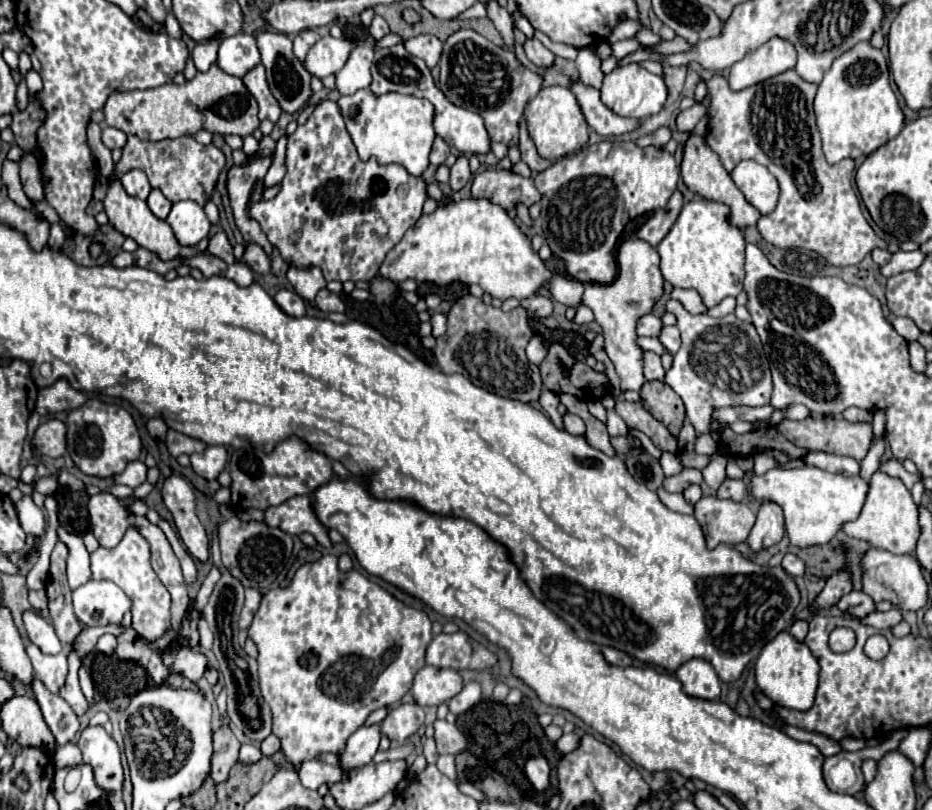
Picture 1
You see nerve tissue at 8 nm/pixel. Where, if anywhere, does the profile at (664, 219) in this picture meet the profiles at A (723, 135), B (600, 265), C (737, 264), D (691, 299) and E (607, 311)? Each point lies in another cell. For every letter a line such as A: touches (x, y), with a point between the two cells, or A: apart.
A: apart
B: touches (665, 204)
C: touches (672, 225)
D: apart
E: touches (644, 241)

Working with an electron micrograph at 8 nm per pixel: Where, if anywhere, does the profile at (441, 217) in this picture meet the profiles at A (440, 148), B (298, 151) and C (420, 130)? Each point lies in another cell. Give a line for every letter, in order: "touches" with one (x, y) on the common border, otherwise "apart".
A: apart
B: touches (398, 243)
C: apart

